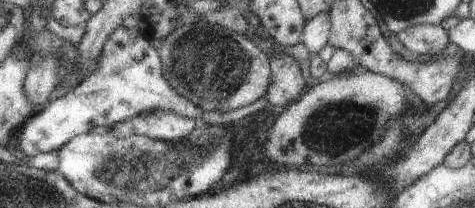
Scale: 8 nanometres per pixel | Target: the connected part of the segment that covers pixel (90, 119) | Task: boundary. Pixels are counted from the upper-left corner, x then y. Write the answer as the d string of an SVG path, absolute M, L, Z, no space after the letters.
M122 26L108 40L104 50L104 56L100 60L100 70L96 70L86 82L81 83L77 88L74 88L70 94L52 101L45 108L39 109L27 124L24 124L16 133L18 145L26 156L38 156L43 152L60 152L70 140L76 139L76 136L81 136L92 132L94 128L100 126L116 126L123 123L124 120L134 120L136 116L144 114L144 112L156 112L156 110L164 110L164 112L174 112L182 116L182 118L192 118L198 121L206 110L199 105L193 104L189 99L178 96L164 80L162 74L162 62L158 56L158 48L155 43L142 34L138 29L126 28Z

